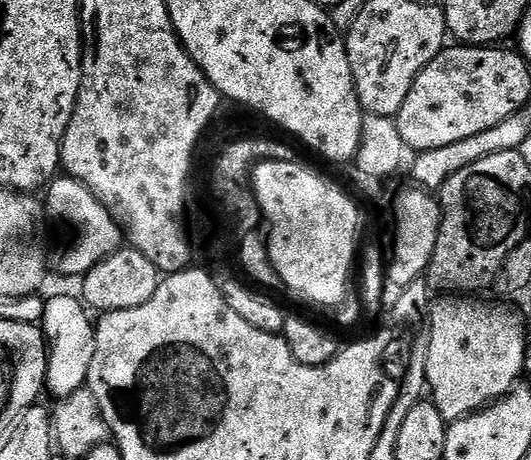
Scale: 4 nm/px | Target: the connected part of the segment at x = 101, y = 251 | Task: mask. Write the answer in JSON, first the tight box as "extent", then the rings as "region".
{"extent":[45,175,125,279],"region":[[[66,175],[56,176],[50,185],[46,186],[47,201],[45,197],[45,209],[51,213],[63,225],[68,225],[75,234],[63,253],[63,261],[71,265],[71,273],[75,279],[82,278],[97,263],[101,263],[105,257],[113,255],[124,244],[125,234],[118,223],[113,219],[111,212],[95,198],[94,191],[85,183],[81,183],[75,177]]]}

